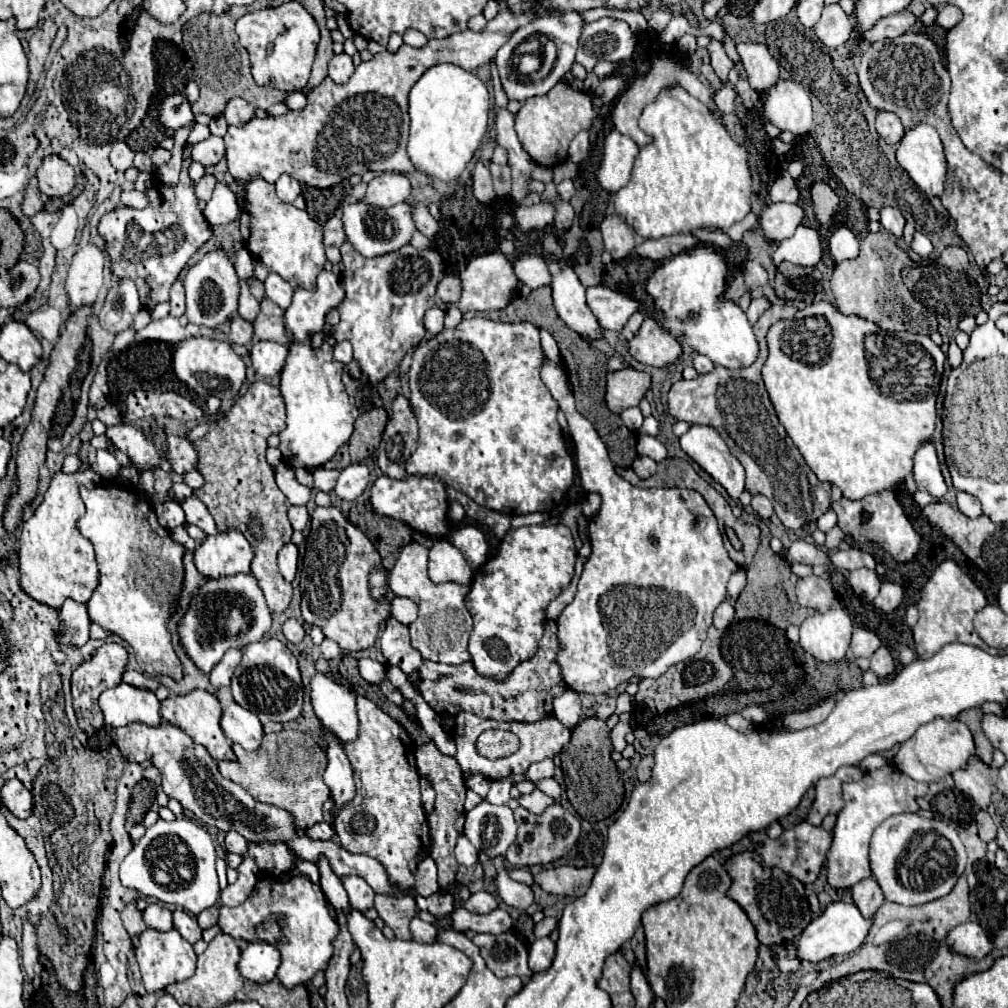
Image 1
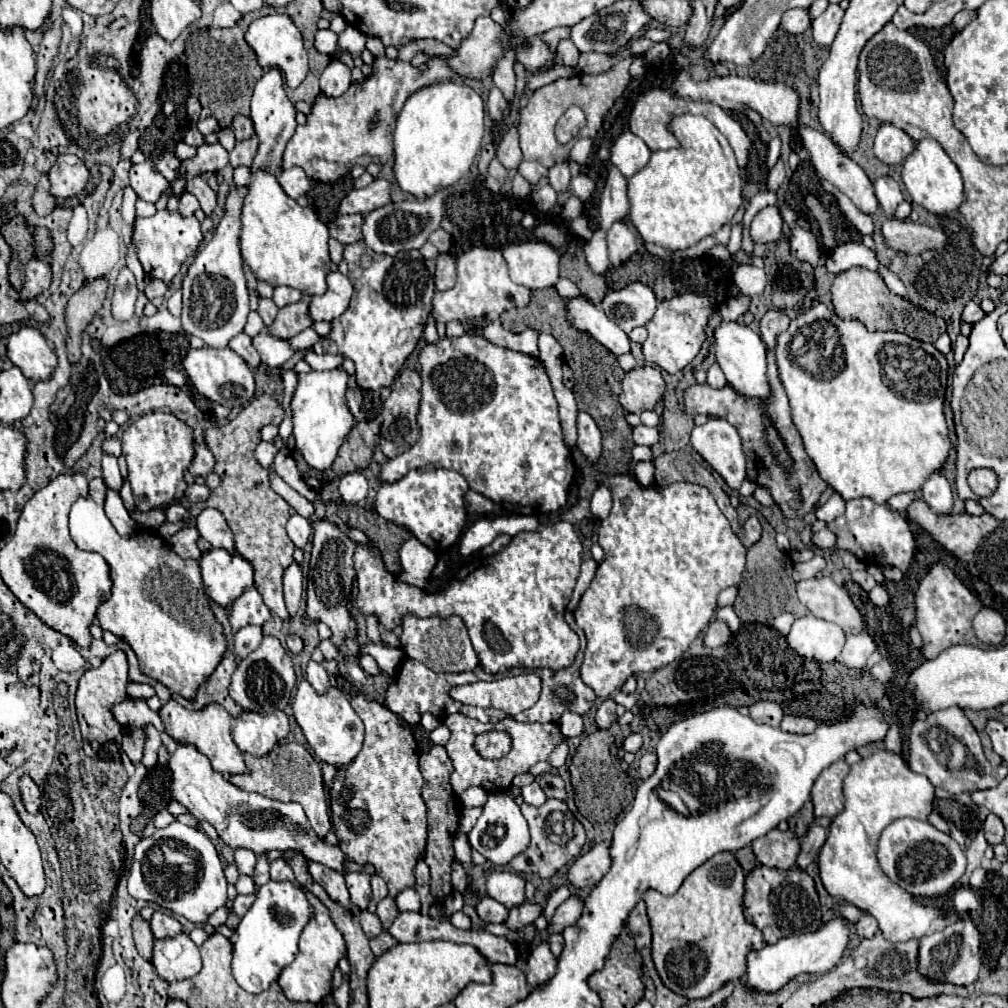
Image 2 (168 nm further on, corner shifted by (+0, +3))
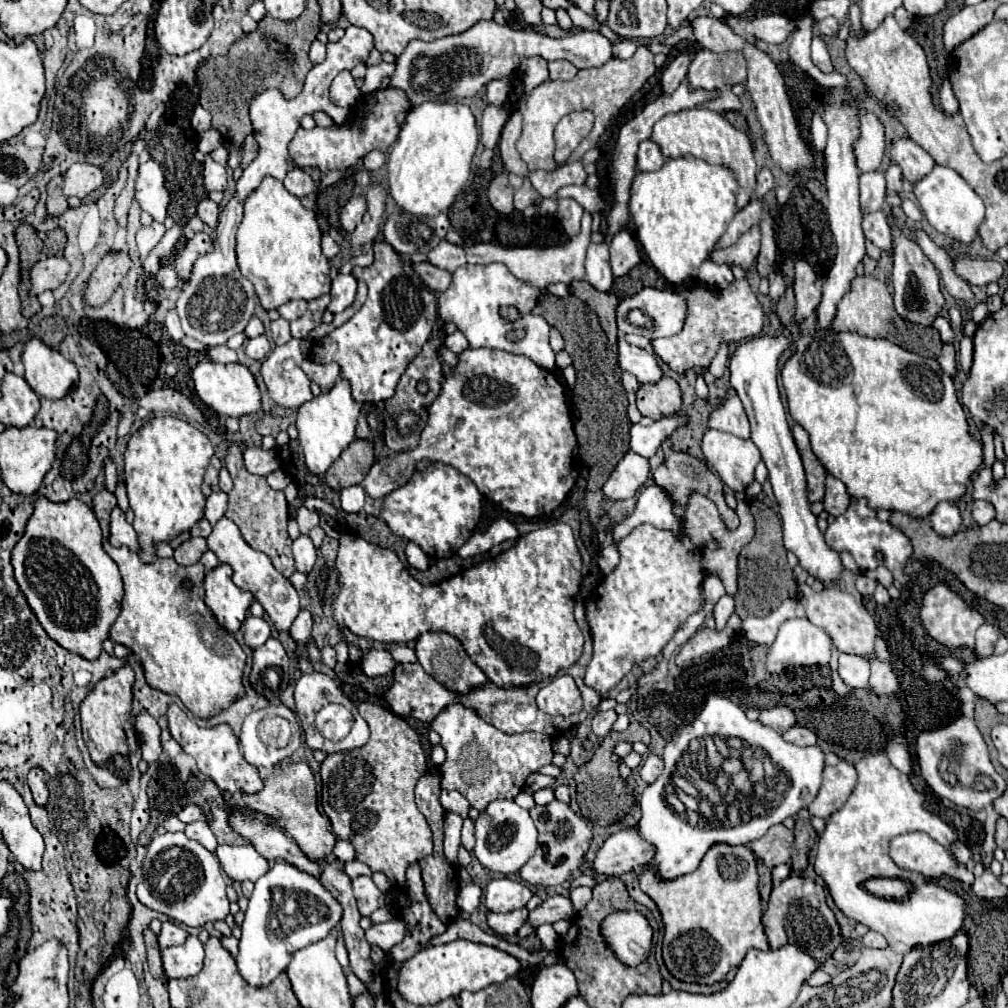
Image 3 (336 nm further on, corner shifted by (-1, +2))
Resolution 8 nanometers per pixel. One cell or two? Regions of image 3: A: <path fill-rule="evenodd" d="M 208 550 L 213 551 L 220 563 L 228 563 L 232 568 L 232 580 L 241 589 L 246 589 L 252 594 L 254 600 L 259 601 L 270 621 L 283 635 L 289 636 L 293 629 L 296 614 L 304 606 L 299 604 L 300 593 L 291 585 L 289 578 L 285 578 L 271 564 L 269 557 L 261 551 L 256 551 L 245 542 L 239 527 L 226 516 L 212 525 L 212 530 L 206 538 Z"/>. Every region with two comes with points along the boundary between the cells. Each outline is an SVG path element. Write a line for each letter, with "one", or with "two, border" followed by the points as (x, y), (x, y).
A: one

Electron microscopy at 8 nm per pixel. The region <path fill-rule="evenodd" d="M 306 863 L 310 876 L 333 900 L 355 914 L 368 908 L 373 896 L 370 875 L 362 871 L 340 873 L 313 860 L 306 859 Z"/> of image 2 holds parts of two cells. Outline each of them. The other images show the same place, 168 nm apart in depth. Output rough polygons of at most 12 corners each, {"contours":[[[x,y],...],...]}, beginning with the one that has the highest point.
{"contours":[[[306,859],[310,876],[352,913],[344,872]],[[345,873],[350,900],[361,911],[373,896],[370,875]]]}

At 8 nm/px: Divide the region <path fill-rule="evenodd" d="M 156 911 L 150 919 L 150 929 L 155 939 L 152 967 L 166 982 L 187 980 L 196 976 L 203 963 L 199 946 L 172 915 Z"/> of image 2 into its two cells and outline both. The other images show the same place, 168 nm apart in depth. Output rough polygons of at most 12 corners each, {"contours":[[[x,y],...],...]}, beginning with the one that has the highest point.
{"contours":[[[156,911],[150,919],[154,939],[184,932],[172,915]],[[186,932],[155,939],[151,963],[168,983],[192,978],[203,966]]]}

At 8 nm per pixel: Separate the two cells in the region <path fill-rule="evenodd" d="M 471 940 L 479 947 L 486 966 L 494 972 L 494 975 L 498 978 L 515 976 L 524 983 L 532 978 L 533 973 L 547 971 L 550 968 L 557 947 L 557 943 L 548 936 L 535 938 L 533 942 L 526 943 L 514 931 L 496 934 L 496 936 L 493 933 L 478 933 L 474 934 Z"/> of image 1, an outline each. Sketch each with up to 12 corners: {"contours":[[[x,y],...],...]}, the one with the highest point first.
{"contours":[[[514,931],[471,940],[498,978],[532,978],[528,943]],[[548,936],[528,943],[533,973],[547,971],[557,943]]]}

